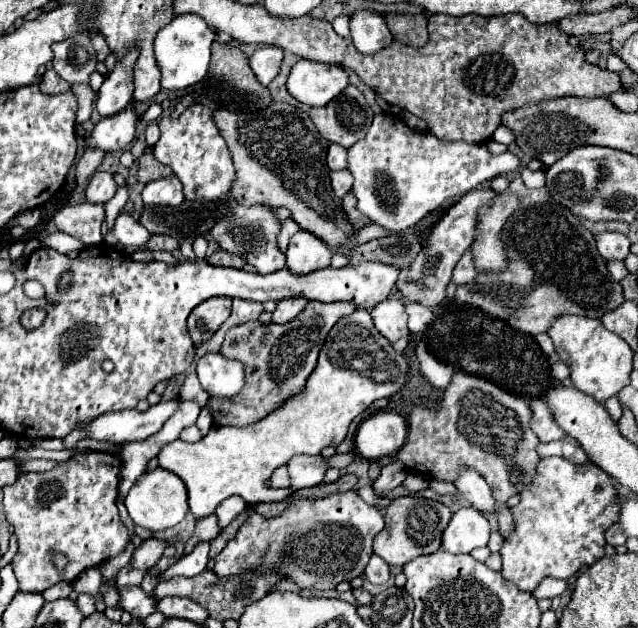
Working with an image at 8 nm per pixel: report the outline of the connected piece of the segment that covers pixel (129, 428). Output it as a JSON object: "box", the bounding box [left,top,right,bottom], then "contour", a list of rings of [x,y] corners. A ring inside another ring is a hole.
{"box":[63,401,177,449],"contour":[[[159,401],[157,405],[151,405],[147,411],[137,411],[137,409],[125,409],[125,411],[115,411],[115,413],[105,413],[103,417],[97,417],[91,421],[87,427],[77,427],[73,433],[63,439],[65,449],[73,449],[81,439],[99,439],[99,441],[113,441],[113,443],[125,443],[125,441],[143,441],[151,435],[155,435],[163,423],[171,417],[171,413],[177,409],[177,401]]]}

